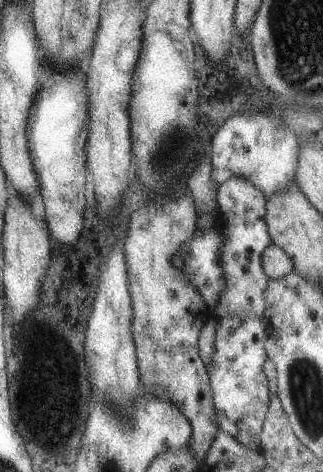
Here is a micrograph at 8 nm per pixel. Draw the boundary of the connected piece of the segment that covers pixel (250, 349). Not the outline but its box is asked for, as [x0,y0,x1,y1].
[207,317,270,451]

